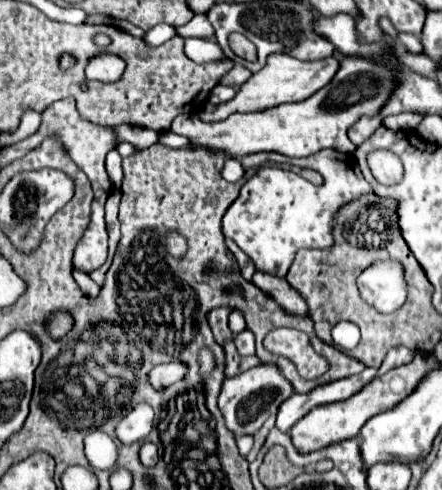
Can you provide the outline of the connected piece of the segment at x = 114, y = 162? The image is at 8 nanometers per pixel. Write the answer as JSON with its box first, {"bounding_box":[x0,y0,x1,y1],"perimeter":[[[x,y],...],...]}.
{"bounding_box":[105,149,123,192],"perimeter":[[[116,149],[111,150],[105,159],[105,167],[109,179],[112,183],[113,192],[115,192],[115,188],[121,188],[122,180],[123,180],[123,169],[121,158]]]}

